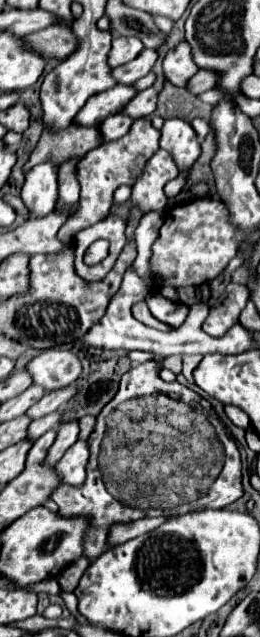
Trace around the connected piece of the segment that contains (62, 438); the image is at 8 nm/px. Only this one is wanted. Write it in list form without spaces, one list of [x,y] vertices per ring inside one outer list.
[[[71,421],[71,423],[63,423],[59,427],[59,433],[57,433],[57,439],[55,443],[49,447],[47,451],[47,457],[45,457],[45,465],[55,465],[63,453],[77,441],[77,435],[79,435],[79,427],[77,427],[77,421]]]

